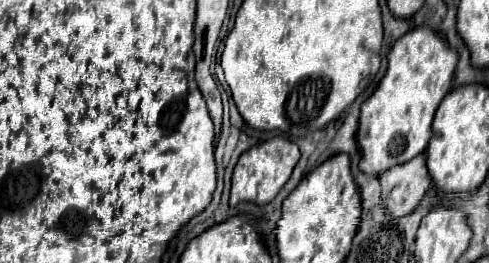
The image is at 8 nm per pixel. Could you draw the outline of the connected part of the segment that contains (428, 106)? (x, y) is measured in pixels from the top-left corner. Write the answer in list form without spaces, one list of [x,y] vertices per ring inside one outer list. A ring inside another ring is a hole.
[[[416,27],[394,43],[388,53],[386,75],[362,105],[358,127],[362,173],[382,175],[392,165],[406,163],[424,153],[432,137],[434,113],[452,85],[454,59],[458,59],[458,55],[454,55],[430,27]]]

